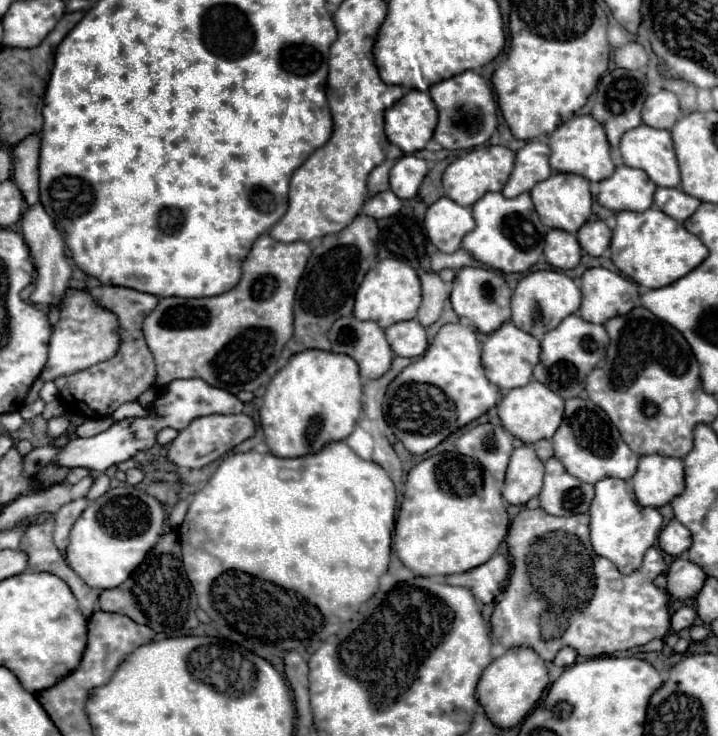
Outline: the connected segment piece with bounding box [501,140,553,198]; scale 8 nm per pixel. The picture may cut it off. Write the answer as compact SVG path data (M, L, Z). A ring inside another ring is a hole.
M531 140L521 150L517 150L515 168L501 194L507 198L515 198L515 194L529 192L531 186L535 186L535 182L549 178L553 174L549 166L549 152L549 146L537 140Z

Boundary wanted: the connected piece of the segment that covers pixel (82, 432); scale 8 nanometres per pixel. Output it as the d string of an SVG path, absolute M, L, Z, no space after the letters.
M107 416L107 418L89 418L77 428L77 436L95 436L95 434L111 428L113 424L115 424L115 420L111 416Z

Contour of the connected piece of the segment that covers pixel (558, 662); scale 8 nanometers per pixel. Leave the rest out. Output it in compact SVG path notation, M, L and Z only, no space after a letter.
M565 646L565 648L561 648L561 650L557 652L553 664L555 664L555 666L563 666L563 668L567 668L567 666L571 666L575 660L577 660L577 652L575 652L573 648Z

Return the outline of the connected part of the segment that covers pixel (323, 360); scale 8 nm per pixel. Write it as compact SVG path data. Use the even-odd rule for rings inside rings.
M305 350L291 356L287 366L283 366L269 382L259 410L261 428L269 450L281 458L295 458L295 456L319 452L327 442L347 438L361 414L361 392L363 392L363 384L361 384L359 368L351 356L335 354L327 350Z

